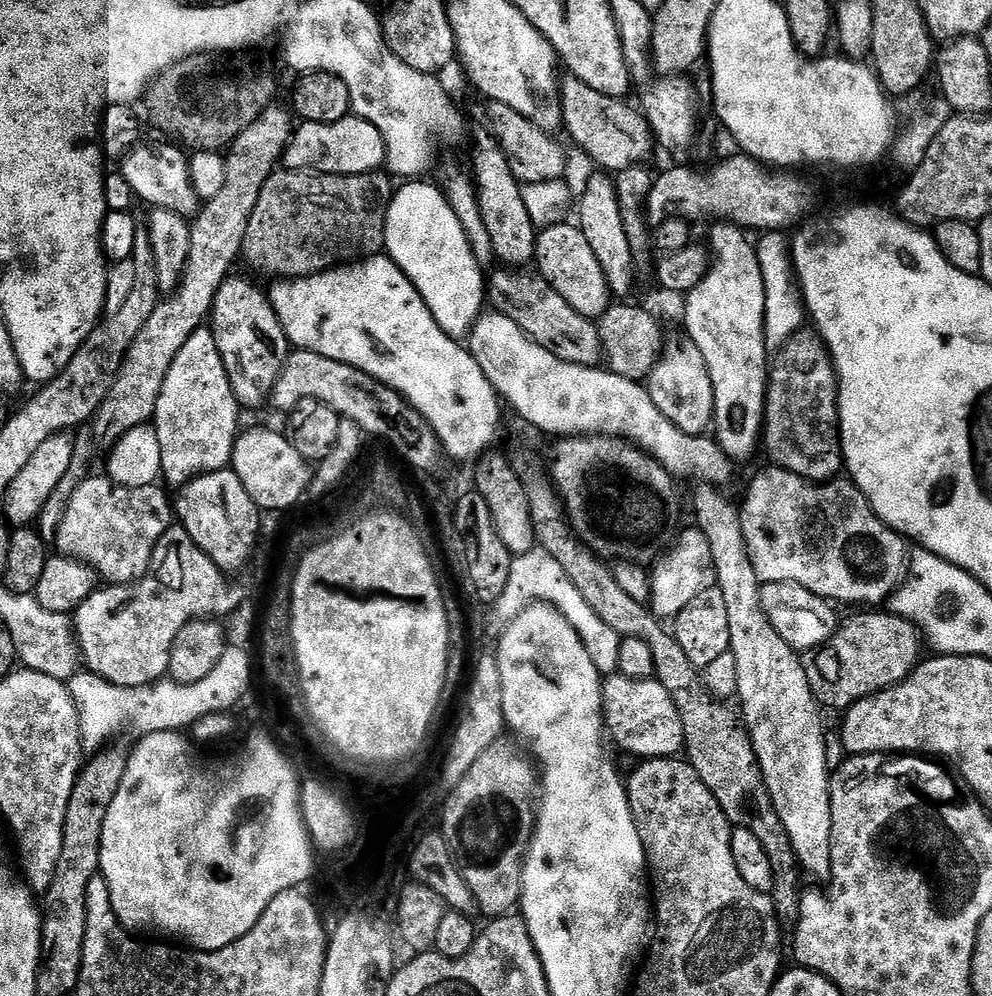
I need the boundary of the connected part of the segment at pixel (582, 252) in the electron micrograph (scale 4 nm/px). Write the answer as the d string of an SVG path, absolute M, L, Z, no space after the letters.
M568 223L550 224L539 229L535 267L540 267L537 268L539 275L554 290L558 290L558 294L562 294L562 298L566 298L566 302L570 302L570 306L578 310L578 314L600 318L613 303L614 296L609 291L606 274L599 265L598 258L594 256L583 230L575 223Z

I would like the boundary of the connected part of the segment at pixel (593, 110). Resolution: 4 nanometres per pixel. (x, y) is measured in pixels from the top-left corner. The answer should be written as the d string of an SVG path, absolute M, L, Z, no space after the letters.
M568 78L564 84L563 131L580 148L588 151L588 156L596 164L609 160L616 170L639 165L643 156L648 156L654 147L653 132L639 111L619 96L598 94L590 90L581 80Z

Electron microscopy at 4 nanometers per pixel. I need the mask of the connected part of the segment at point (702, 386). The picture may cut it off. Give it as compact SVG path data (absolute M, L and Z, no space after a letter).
M669 339L663 345L659 359L646 377L646 387L654 406L658 406L658 410L662 410L662 414L687 436L703 436L713 427L714 386L706 362L692 340Z

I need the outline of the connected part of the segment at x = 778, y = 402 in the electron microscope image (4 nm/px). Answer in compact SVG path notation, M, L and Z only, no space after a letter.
M799 330L782 345L771 357L768 370L768 392L764 395L764 418L762 421L762 448L768 451L768 456L773 465L778 468L785 468L787 472L793 472L804 477L805 480L813 482L827 482L841 475L844 468L844 454L840 451L840 411L836 409L836 393L838 385L836 382L836 369L832 366L832 357L828 355L828 350L824 346L824 341L820 339L815 331Z

